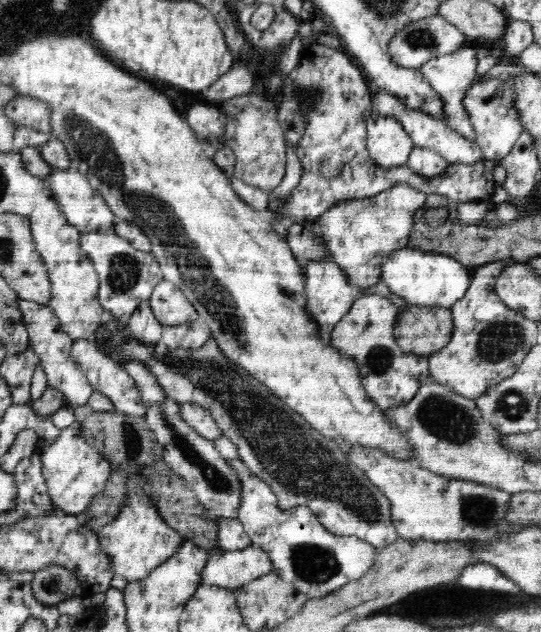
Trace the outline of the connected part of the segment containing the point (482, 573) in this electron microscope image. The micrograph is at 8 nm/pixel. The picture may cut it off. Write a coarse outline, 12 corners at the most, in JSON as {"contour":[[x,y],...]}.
{"contour":[[467,564],[453,584],[467,589],[521,592],[497,568]]}

